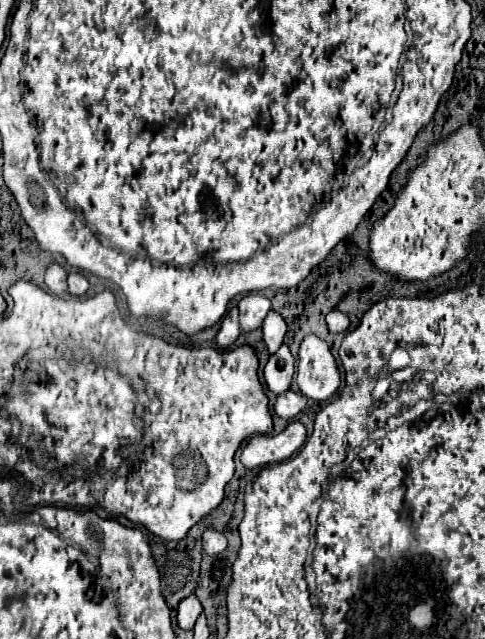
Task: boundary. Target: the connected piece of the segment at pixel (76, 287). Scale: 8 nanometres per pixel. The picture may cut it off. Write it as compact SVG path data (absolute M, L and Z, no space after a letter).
M71 272L69 276L67 276L67 292L69 294L73 294L73 296L83 296L85 292L87 292L87 288L89 288L89 282L87 282L87 278L83 276L83 274L79 274L79 272Z

